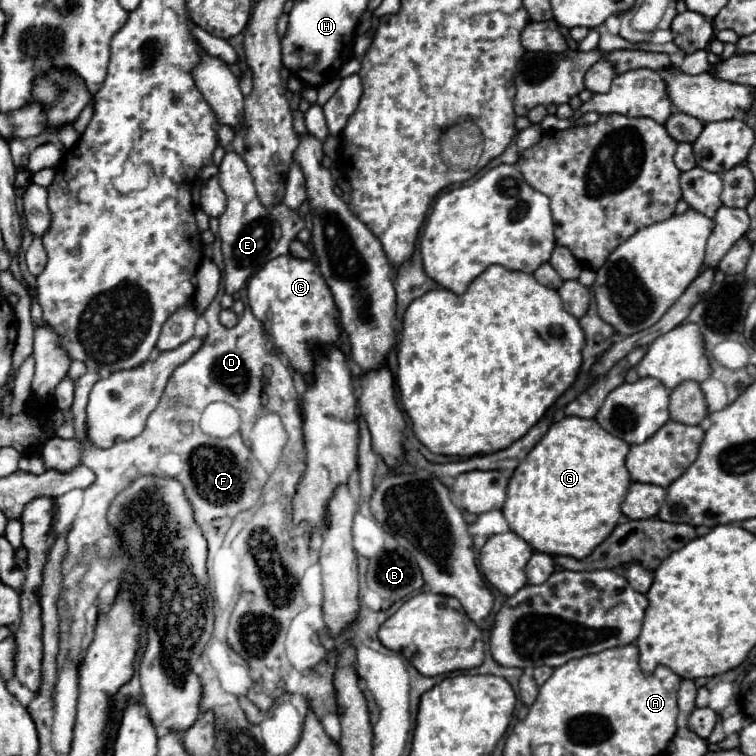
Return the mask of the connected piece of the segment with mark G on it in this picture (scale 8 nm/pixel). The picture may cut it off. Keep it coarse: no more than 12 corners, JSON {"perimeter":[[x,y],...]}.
{"perimeter":[[565,416],[503,516],[535,552],[589,556],[621,518],[629,444]]}

